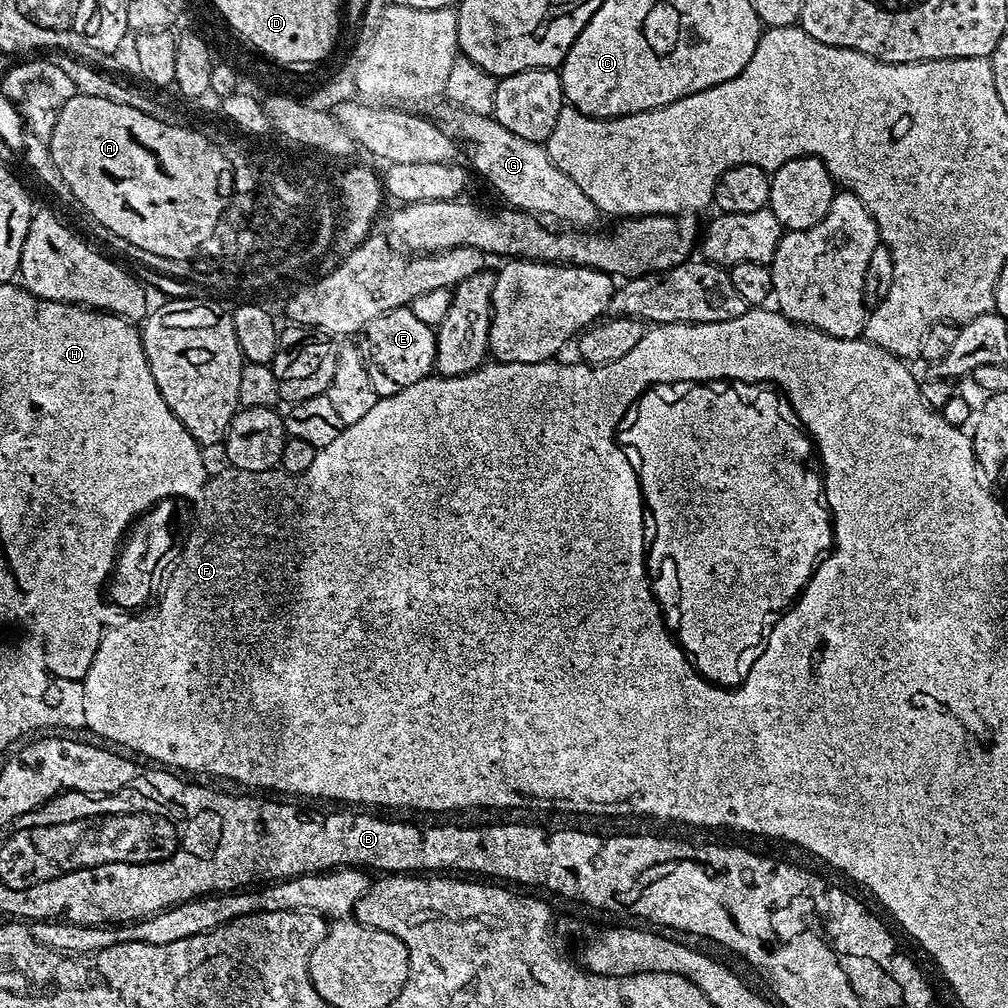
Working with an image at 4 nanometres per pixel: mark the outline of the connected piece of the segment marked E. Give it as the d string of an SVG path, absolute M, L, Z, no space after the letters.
M411 307L396 308L372 320L372 372L370 374L379 397L396 394L414 382L423 380L435 369L435 329L426 324L423 317Z

